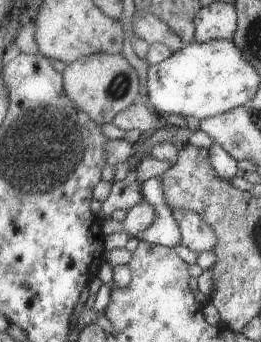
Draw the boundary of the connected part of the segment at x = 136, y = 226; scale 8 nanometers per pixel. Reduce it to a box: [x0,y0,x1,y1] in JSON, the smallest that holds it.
[103,199,155,237]

